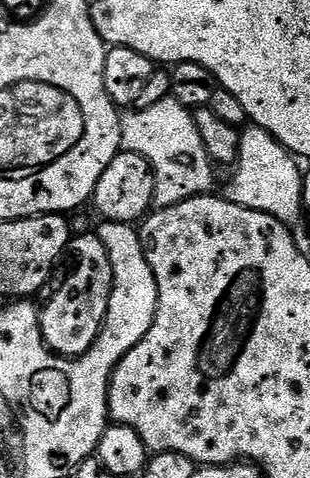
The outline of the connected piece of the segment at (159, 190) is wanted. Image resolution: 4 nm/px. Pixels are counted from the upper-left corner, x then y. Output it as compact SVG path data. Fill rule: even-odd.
M167 98L156 106L130 110L122 116L122 148L142 155L151 164L155 176L153 207L176 206L193 196L204 196L214 184L215 165L196 130L194 113L179 100Z

